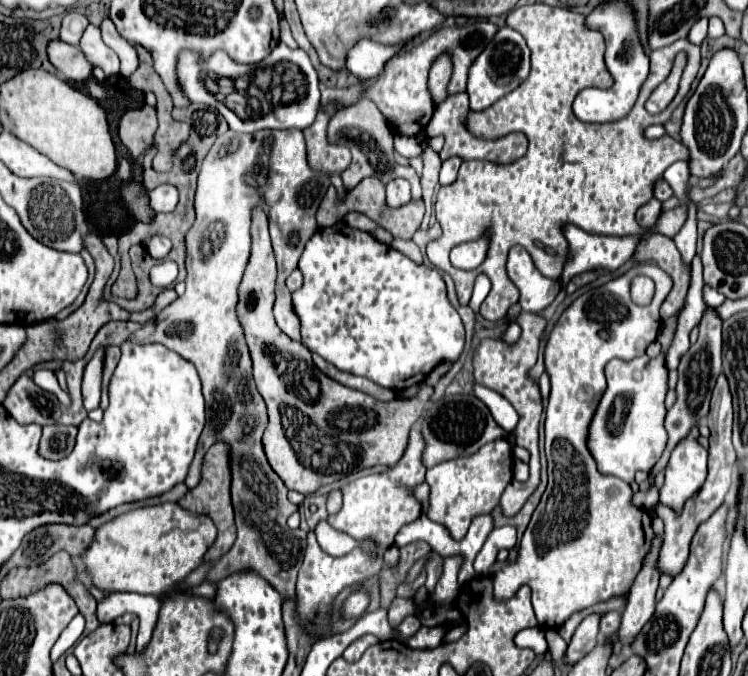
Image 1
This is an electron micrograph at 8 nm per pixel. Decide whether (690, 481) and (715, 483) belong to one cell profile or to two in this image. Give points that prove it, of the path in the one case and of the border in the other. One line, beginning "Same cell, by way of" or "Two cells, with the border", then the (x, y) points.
Two cells, with the border (660, 501), (677, 514), (682, 512), (686, 501), (695, 494), (698, 494), (698, 491), (700, 491), (705, 483), (709, 450)

